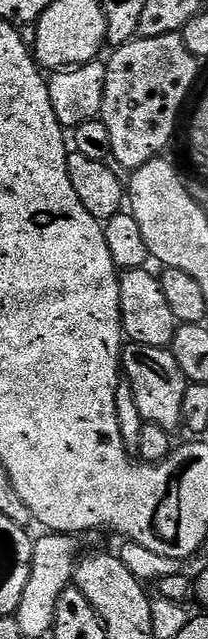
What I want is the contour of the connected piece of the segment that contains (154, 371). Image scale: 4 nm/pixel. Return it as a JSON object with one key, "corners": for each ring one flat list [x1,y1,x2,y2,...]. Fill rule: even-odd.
{"corners":[[132,342,124,345,121,353,123,376,131,384,135,394,135,403,145,422,158,424,170,430,182,427,183,394,187,383,179,362,175,362,169,348,143,346]]}

